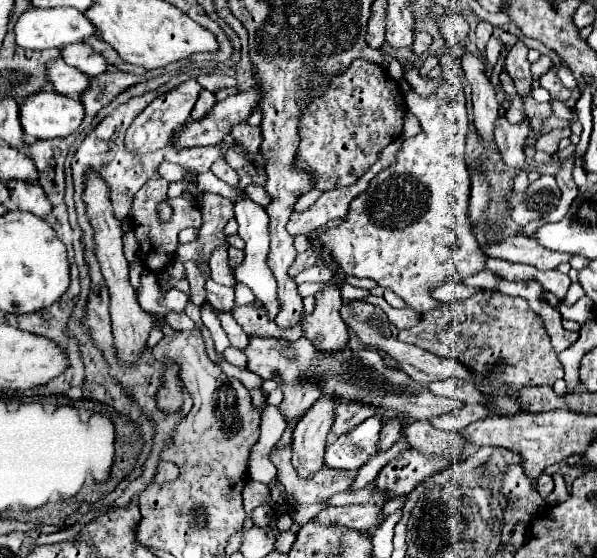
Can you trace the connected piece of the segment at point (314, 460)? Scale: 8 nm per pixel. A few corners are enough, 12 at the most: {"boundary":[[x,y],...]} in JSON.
{"boundary":[[318,399],[294,429],[292,465],[310,479],[324,465],[334,407]]}

